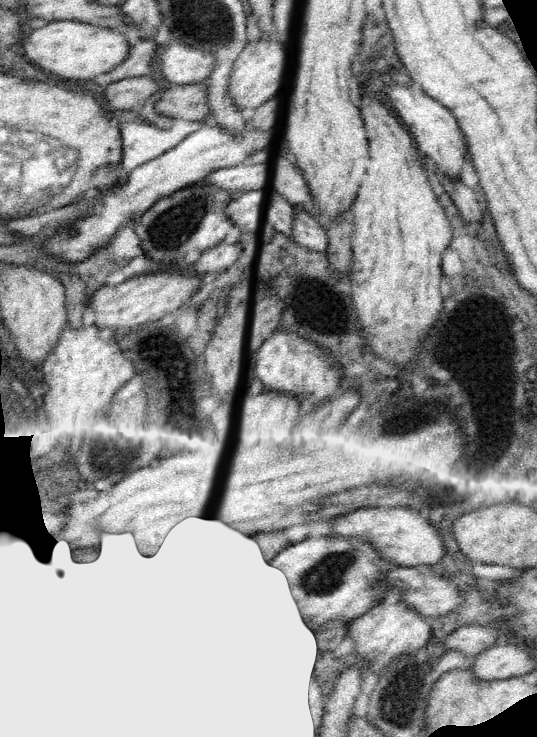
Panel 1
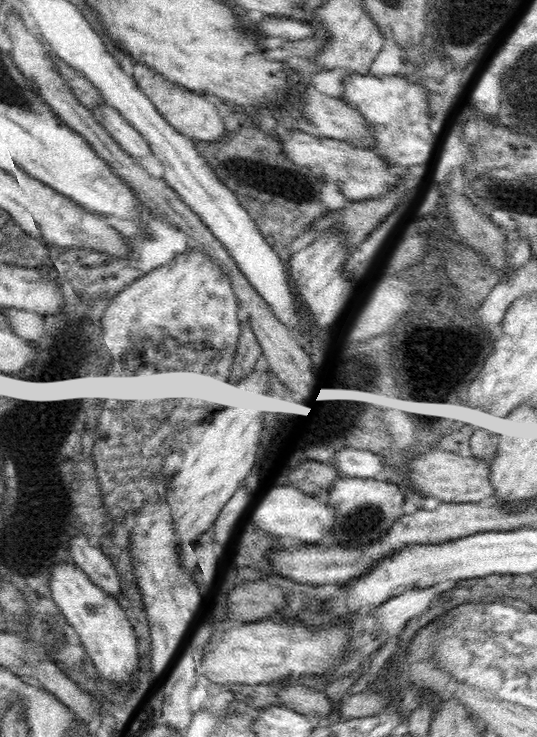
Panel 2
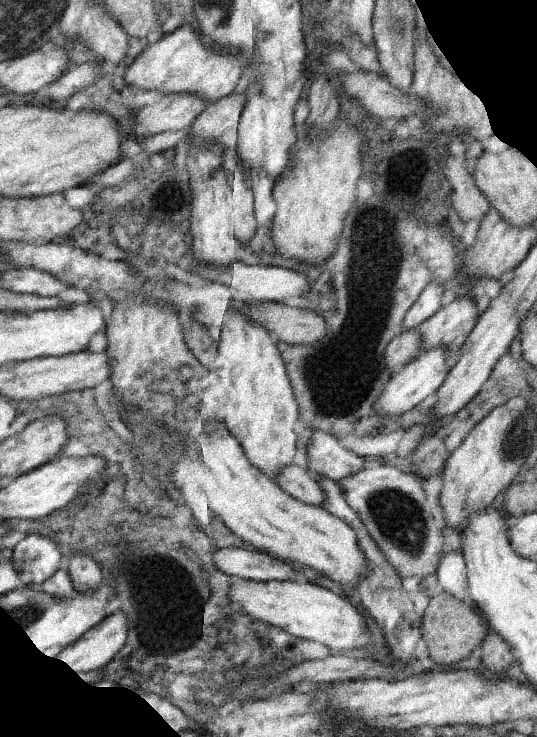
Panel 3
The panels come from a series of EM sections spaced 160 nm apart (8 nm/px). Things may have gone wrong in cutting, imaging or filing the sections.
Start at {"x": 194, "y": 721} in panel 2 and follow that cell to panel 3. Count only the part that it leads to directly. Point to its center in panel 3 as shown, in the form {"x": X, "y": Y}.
{"x": 450, "y": 574}

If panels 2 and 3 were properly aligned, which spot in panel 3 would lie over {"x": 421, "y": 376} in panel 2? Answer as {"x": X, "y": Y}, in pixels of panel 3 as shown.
{"x": 399, "y": 222}

